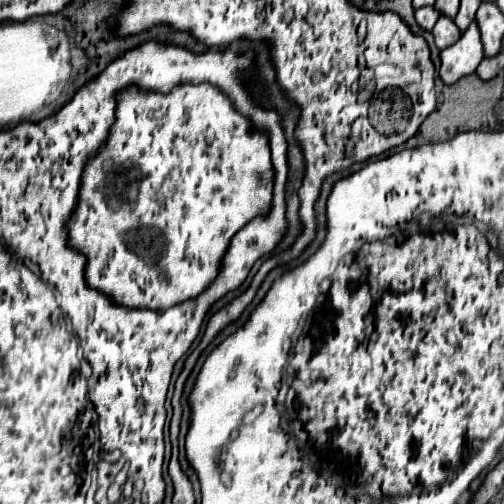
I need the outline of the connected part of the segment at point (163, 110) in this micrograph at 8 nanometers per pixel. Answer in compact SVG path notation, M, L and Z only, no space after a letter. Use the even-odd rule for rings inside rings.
M199 83L199 85L177 85L177 87L171 89L171 93L155 93L155 91L143 91L143 89L137 89L137 87L133 87L133 89L127 87L127 89L123 89L115 99L117 99L117 107L115 107L115 123L111 125L105 143L103 143L103 145L99 147L99 151L97 151L97 153L87 161L87 165L85 165L85 169L83 169L83 175L81 175L79 199L77 199L77 205L75 205L75 209L73 209L73 213L71 213L69 221L67 221L67 245L69 245L73 251L77 251L77 253L81 253L81 255L87 257L87 263L85 263L85 283L87 283L87 287L91 287L91 289L95 289L95 291L99 291L99 293L111 297L111 301L113 301L115 305L129 307L129 309L151 309L151 311L163 313L165 309L169 309L169 307L173 307L173 305L179 305L179 303L183 303L183 301L187 301L187 299L195 299L195 297L199 297L199 295L201 295L201 293L203 293L203 291L205 291L205 289L207 289L207 287L217 279L217 275L219 275L219 271L221 271L223 255L227 253L227 247L229 247L233 235L235 235L241 227L245 227L251 219L261 217L261 215L267 215L267 213L271 211L271 199L273 199L273 177L275 177L275 171L273 171L271 157L269 157L269 133L267 133L267 129L257 129L257 127L251 123L249 117L241 115L241 113L233 107L233 101L231 101L223 91L219 91L215 85L209 85L209 83Z

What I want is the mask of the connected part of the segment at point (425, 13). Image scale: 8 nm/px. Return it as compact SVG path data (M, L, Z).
M433 7L417 9L417 11L415 11L415 21L417 21L417 25L419 25L421 29L425 29L425 31L431 31L433 25L437 23L437 19L439 19L439 15L435 13Z

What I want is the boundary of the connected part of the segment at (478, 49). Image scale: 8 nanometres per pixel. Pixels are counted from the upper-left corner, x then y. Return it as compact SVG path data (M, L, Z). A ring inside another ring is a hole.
M475 21L459 37L459 41L441 53L439 77L445 85L457 83L461 77L473 75L479 63L483 61L483 45L479 41L479 29Z

